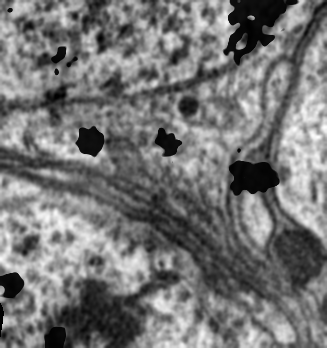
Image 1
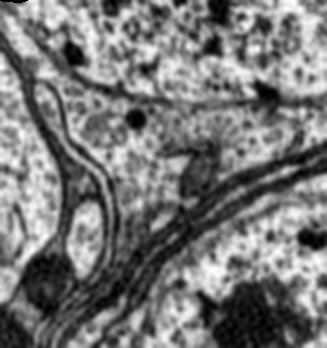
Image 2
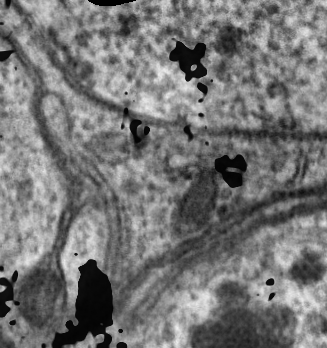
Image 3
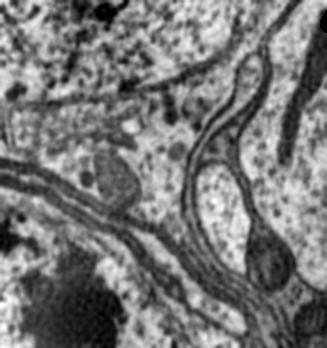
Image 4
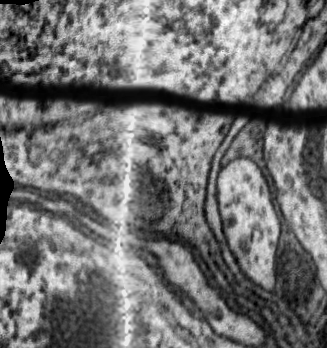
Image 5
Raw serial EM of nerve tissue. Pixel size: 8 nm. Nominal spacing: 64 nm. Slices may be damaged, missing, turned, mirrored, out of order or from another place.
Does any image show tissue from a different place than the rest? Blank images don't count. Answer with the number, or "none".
none

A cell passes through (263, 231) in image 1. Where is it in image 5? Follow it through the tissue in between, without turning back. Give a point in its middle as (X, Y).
(249, 220)

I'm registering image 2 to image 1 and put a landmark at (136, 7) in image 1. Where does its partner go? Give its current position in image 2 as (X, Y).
(176, 15)

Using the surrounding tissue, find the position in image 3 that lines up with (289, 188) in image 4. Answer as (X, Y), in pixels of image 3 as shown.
(21, 226)

